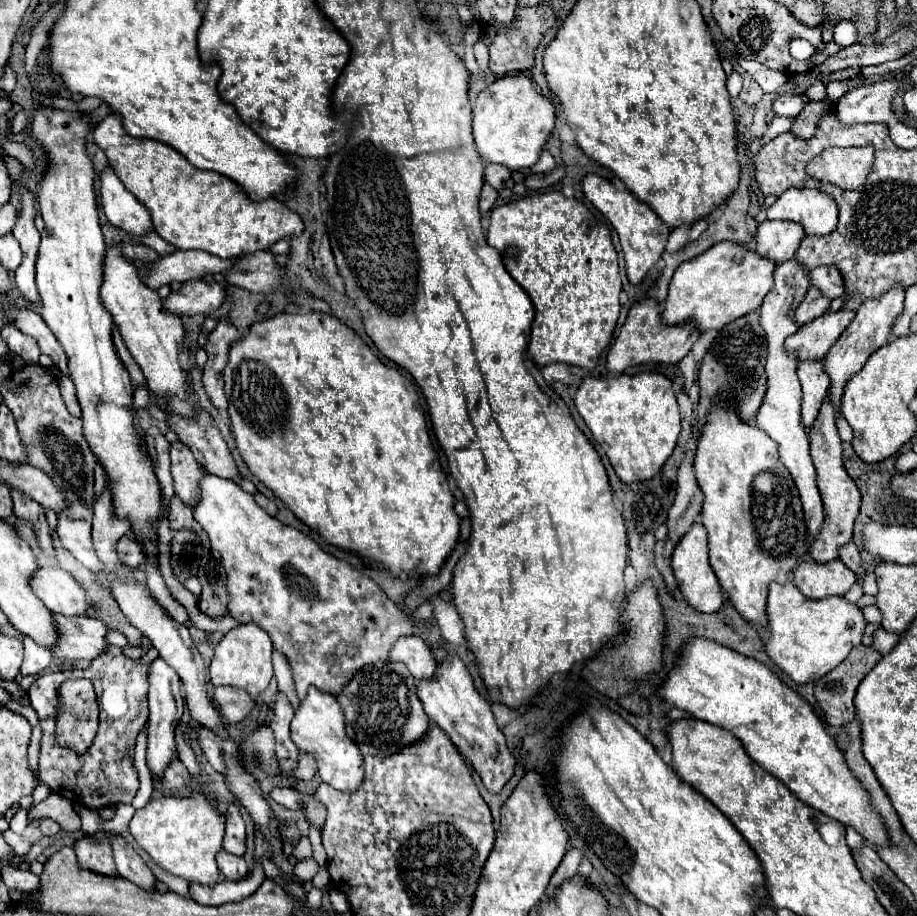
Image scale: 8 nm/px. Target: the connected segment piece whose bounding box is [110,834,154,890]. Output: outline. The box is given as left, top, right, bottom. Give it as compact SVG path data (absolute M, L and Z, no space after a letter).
M112 834L112 852L114 852L114 862L120 872L120 876L128 878L130 882L136 882L138 886L152 890L154 888L154 874L148 868L148 864L136 854L136 850L124 842L118 834Z

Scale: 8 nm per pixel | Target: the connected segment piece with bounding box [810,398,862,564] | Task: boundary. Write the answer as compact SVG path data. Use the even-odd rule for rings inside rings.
M828 398L824 400L824 404L820 408L820 416L816 418L816 424L810 434L810 456L812 456L814 468L818 472L818 488L820 488L822 502L824 502L824 526L822 526L820 534L814 538L816 542L812 542L812 546L810 546L810 556L818 564L828 564L832 560L838 560L840 546L844 546L852 540L852 526L860 512L860 500L862 500L858 486L848 476L848 472L842 464L842 440L836 430L836 412Z

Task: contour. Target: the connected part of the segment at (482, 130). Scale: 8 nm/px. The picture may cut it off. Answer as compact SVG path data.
M502 76L476 96L474 106L474 142L478 156L488 164L506 166L512 172L532 168L540 150L554 128L554 106L534 90L532 80L518 76Z

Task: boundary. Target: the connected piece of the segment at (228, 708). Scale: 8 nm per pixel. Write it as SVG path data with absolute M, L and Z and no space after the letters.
M214 686L214 702L228 724L240 722L254 708L254 700L236 688Z

